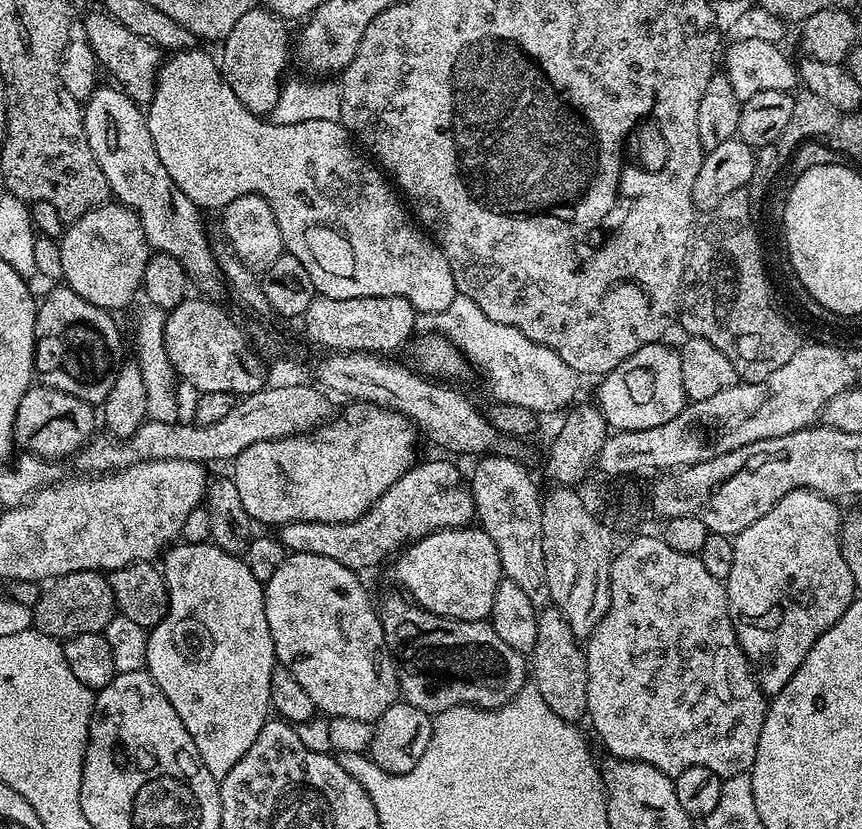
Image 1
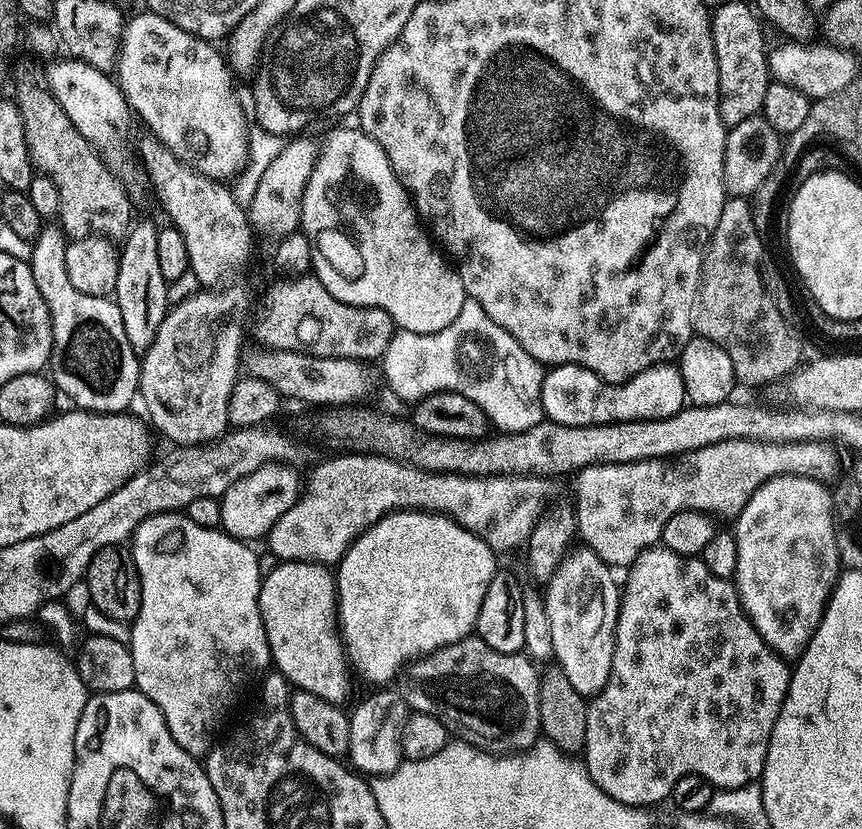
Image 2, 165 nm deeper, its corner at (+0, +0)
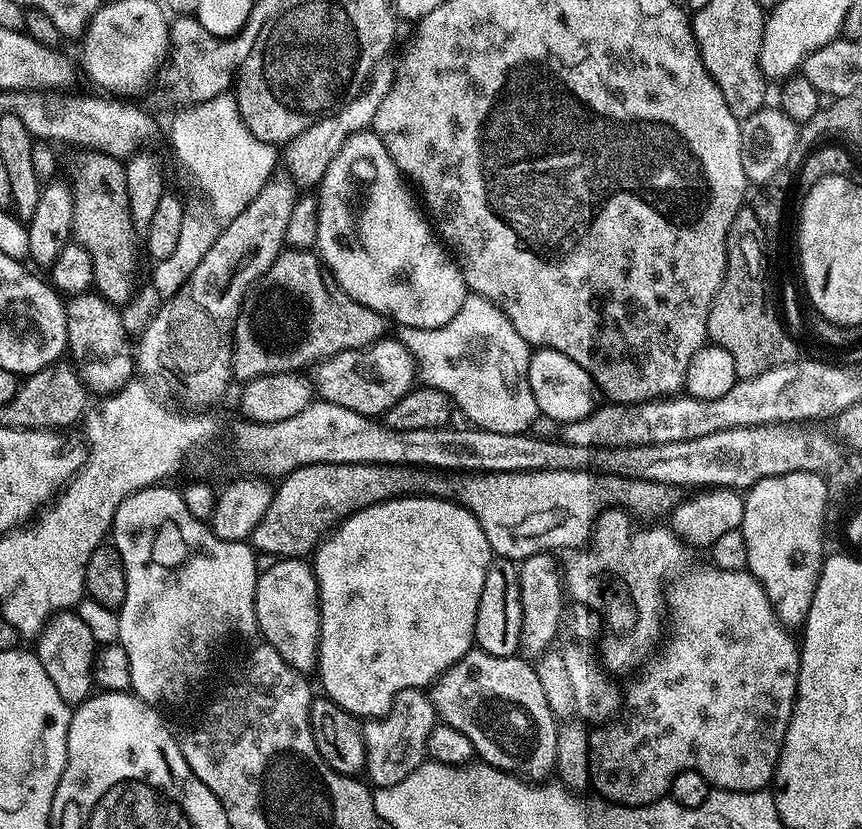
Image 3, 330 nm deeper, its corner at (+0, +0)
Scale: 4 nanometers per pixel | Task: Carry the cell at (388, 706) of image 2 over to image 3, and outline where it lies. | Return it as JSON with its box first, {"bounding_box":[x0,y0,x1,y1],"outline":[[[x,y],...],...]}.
{"bounding_box":[363,688,436,788],"outline":[[[407,688],[394,698],[392,708],[385,716],[363,721],[366,776],[376,788],[402,782],[402,778],[406,778],[414,770],[418,770],[420,764],[425,763],[435,716],[436,708],[432,704],[431,695],[419,688]]]}

